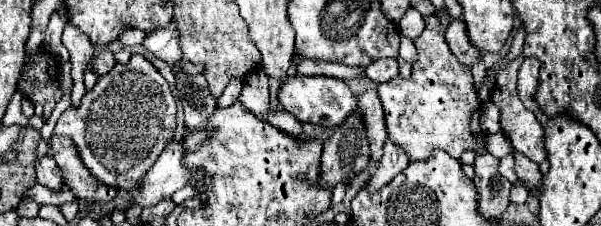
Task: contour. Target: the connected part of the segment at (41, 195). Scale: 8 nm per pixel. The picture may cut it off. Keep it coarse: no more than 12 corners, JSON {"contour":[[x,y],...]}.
{"contour":[[36,183],[24,197],[38,205],[62,205],[76,200],[66,183],[60,191]]}

